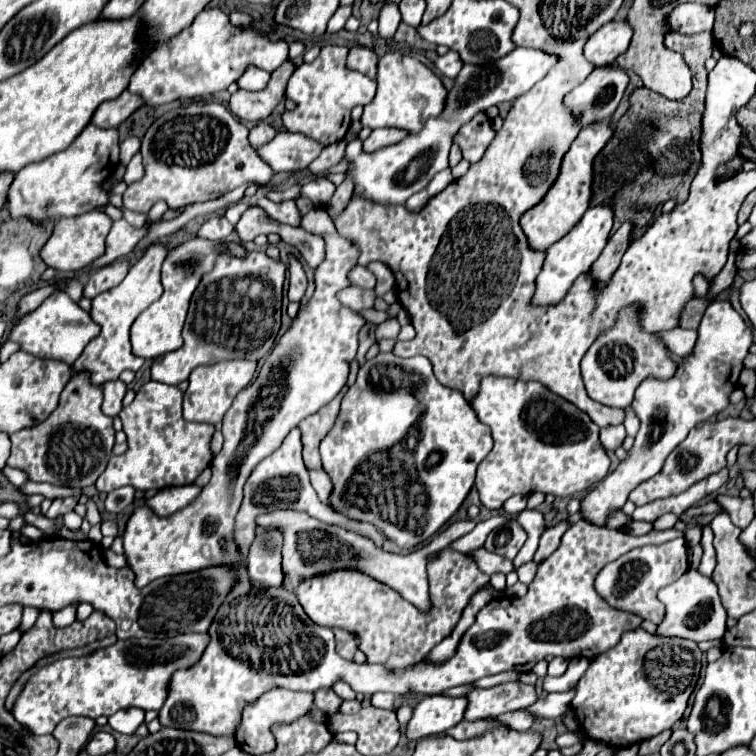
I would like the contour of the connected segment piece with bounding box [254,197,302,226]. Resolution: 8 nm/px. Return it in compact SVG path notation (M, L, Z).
M268 198L259 199L254 205L272 213L273 218L282 220L282 223L290 226L300 226L302 215L299 212L295 200L285 200L285 202L272 202Z

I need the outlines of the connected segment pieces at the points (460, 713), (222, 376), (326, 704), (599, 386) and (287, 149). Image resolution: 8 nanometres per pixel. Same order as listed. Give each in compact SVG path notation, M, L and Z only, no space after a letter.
M427 696L423 698L413 718L407 724L407 736L411 740L419 740L425 736L443 734L455 724L459 724L467 710L467 698L453 698L453 696Z
M227 360L227 362L195 368L189 376L189 388L185 390L185 400L183 400L185 420L209 422L209 424L221 422L225 412L231 408L237 392L251 382L255 368L257 368L257 362L251 362L251 360Z
M321 688L315 692L315 708L319 708L327 716L337 714L341 704L343 704L343 700L331 688Z
M635 308L623 310L617 324L603 332L581 360L581 372L585 374L585 388L589 396L605 406L615 408L627 408L631 404L633 392L641 380L645 380L645 376L669 378L673 376L675 368L677 364L667 356L663 340L641 330Z
M279 132L269 144L259 148L259 156L269 162L275 172L305 170L325 146L299 132Z

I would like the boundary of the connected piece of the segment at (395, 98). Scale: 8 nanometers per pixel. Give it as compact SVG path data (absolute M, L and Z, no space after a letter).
M389 52L383 58L379 58L377 64L377 94L371 100L371 104L365 106L365 112L361 116L363 127L369 128L403 128L407 132L421 132L425 122L429 118L441 116L445 110L447 100L447 88L443 86L441 78L433 74L431 68L427 68L423 62L415 58L405 58L401 54Z

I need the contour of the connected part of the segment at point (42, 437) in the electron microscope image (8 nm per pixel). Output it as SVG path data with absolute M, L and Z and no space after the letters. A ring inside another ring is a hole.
M87 370L77 372L67 382L61 392L59 406L47 420L11 434L13 446L7 466L25 470L33 482L51 482L75 488L95 484L99 474L105 470L115 444L113 420L101 412L101 400L101 386L91 382Z

